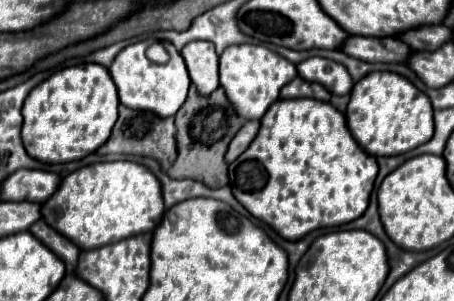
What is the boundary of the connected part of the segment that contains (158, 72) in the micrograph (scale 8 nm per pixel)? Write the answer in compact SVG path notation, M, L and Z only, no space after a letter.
M141 40L141 42L129 44L127 48L123 48L117 54L117 58L111 64L111 68L109 68L111 78L117 84L121 104L125 104L127 108L149 110L149 112L155 112L161 118L175 116L177 110L183 106L183 102L187 98L187 92L189 92L189 86L191 86L187 66L185 66L181 54L175 50L175 46L171 42L163 42L165 48L171 54L171 60L167 64L155 64L155 62L151 62L145 56L145 50L147 50L149 44L151 44L151 40Z

